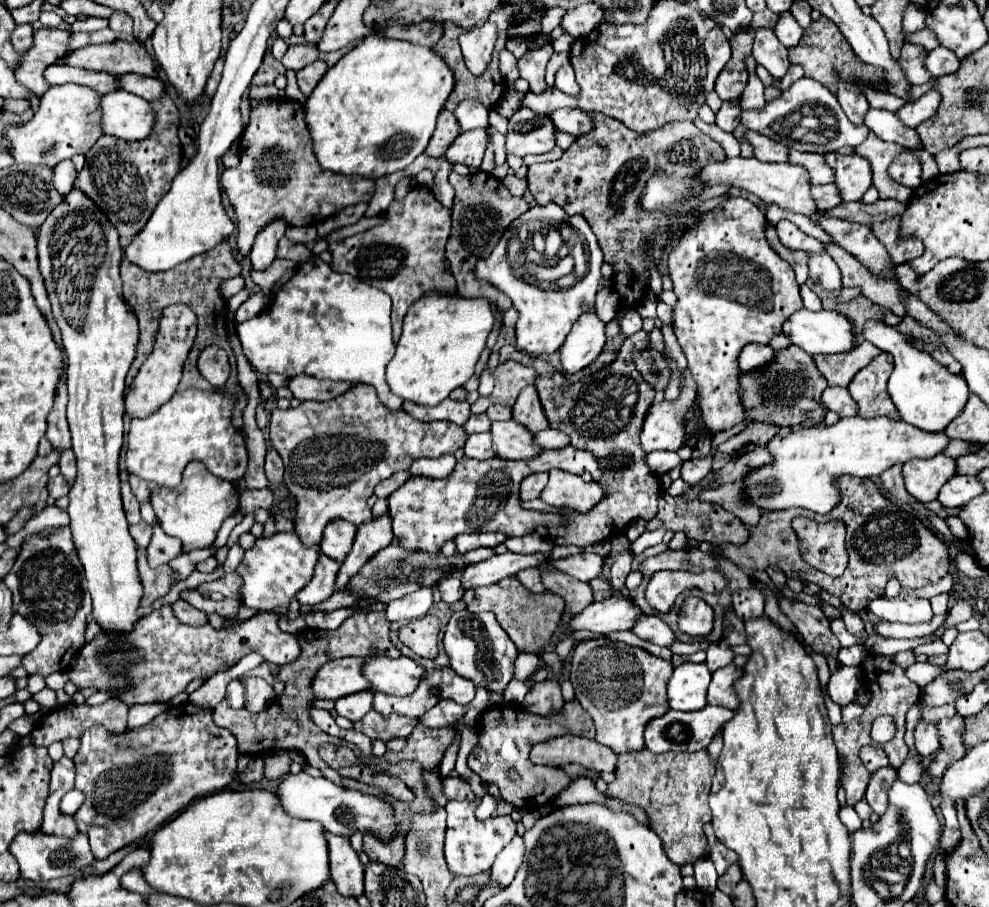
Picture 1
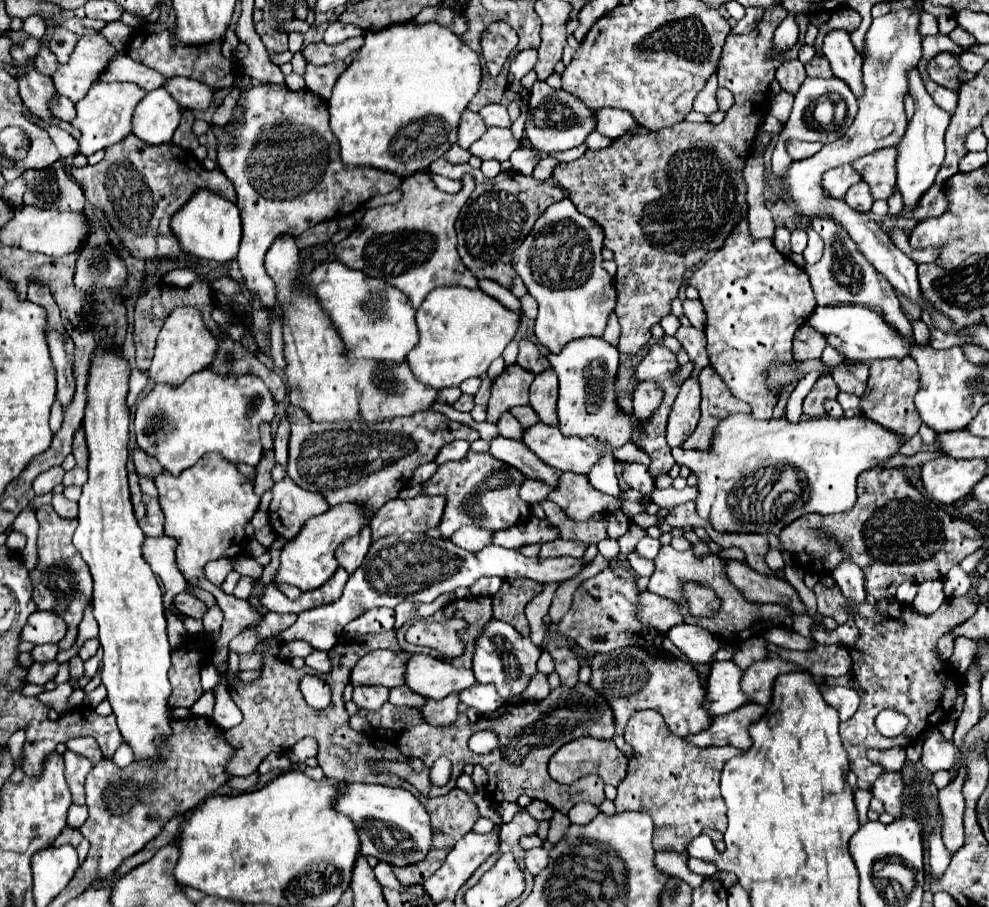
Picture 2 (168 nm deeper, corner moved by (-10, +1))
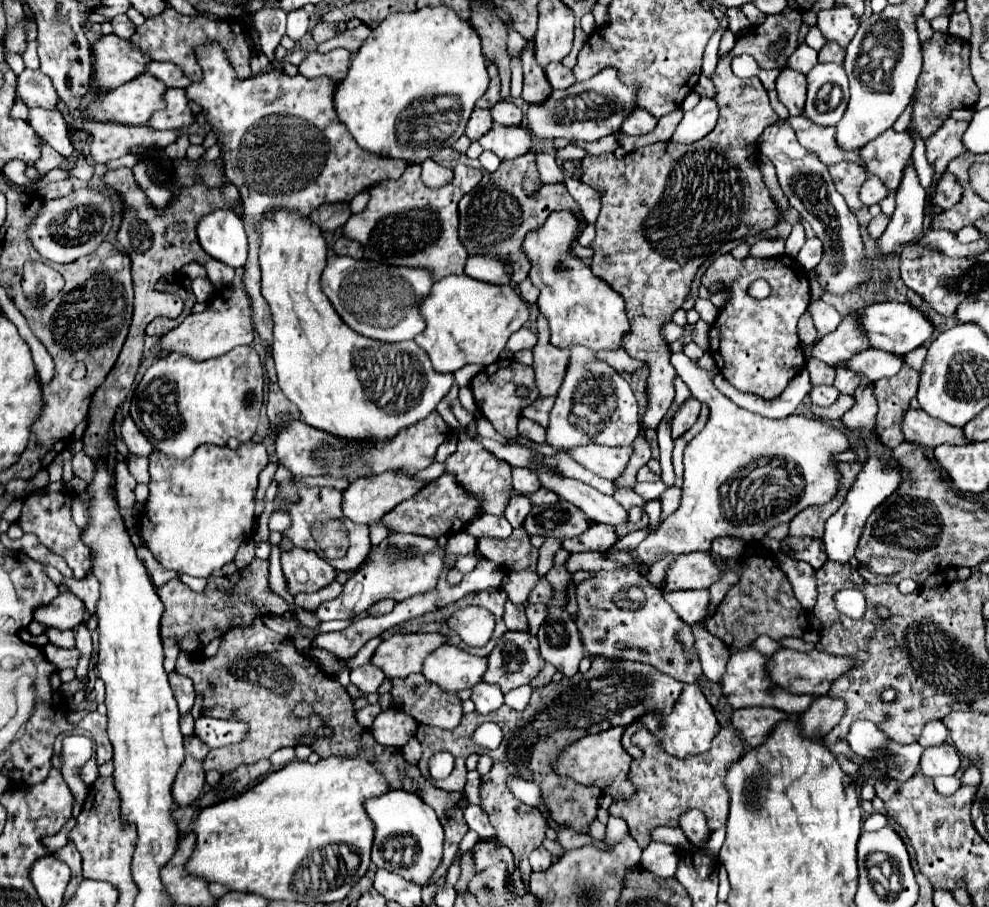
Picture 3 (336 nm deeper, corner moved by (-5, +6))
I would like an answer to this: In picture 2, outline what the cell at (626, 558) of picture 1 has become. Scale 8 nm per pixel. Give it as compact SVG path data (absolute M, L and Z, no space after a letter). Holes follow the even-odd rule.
M646 536L646 538L642 538L642 540L638 542L636 552L638 552L640 556L648 558L648 560L654 560L660 548L662 548L662 544L660 544L660 540L658 540L658 538L650 538L650 536Z

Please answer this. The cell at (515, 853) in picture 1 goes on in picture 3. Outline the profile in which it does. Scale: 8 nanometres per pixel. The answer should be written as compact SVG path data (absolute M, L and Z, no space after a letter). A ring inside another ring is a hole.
M537 847L531 855L529 855L529 863L533 867L533 871L545 871L549 869L549 865L553 863L551 853L545 847Z

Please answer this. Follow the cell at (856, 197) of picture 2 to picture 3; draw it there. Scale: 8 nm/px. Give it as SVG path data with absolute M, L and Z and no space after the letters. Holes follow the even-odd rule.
M869 177L863 183L863 187L859 189L859 199L861 199L861 203L865 207L869 207L873 203L879 203L885 195L887 195L887 189L885 189L885 185L877 177Z

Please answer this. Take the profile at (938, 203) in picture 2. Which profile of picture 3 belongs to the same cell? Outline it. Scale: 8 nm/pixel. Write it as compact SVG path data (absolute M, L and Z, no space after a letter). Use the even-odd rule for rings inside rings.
M945 171L941 179L933 185L933 191L929 193L929 203L937 209L949 209L959 199L961 199L961 185L949 171Z

